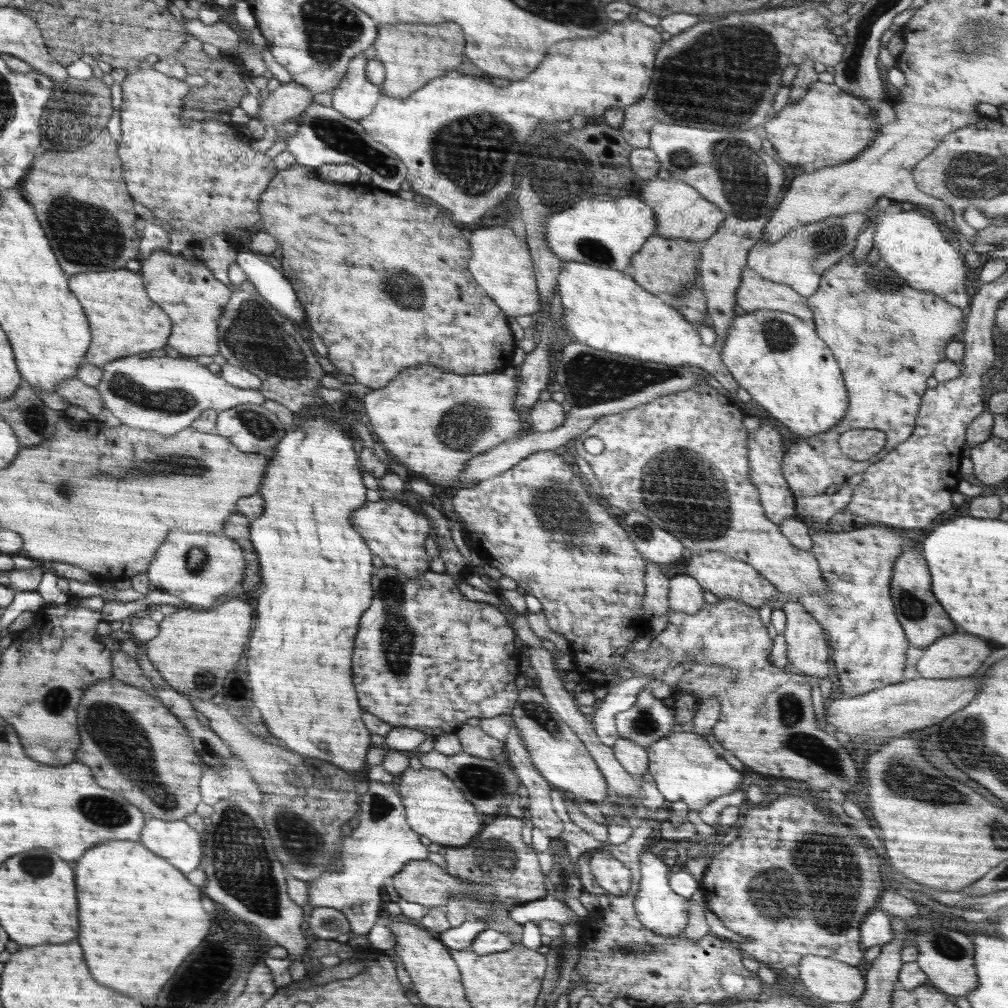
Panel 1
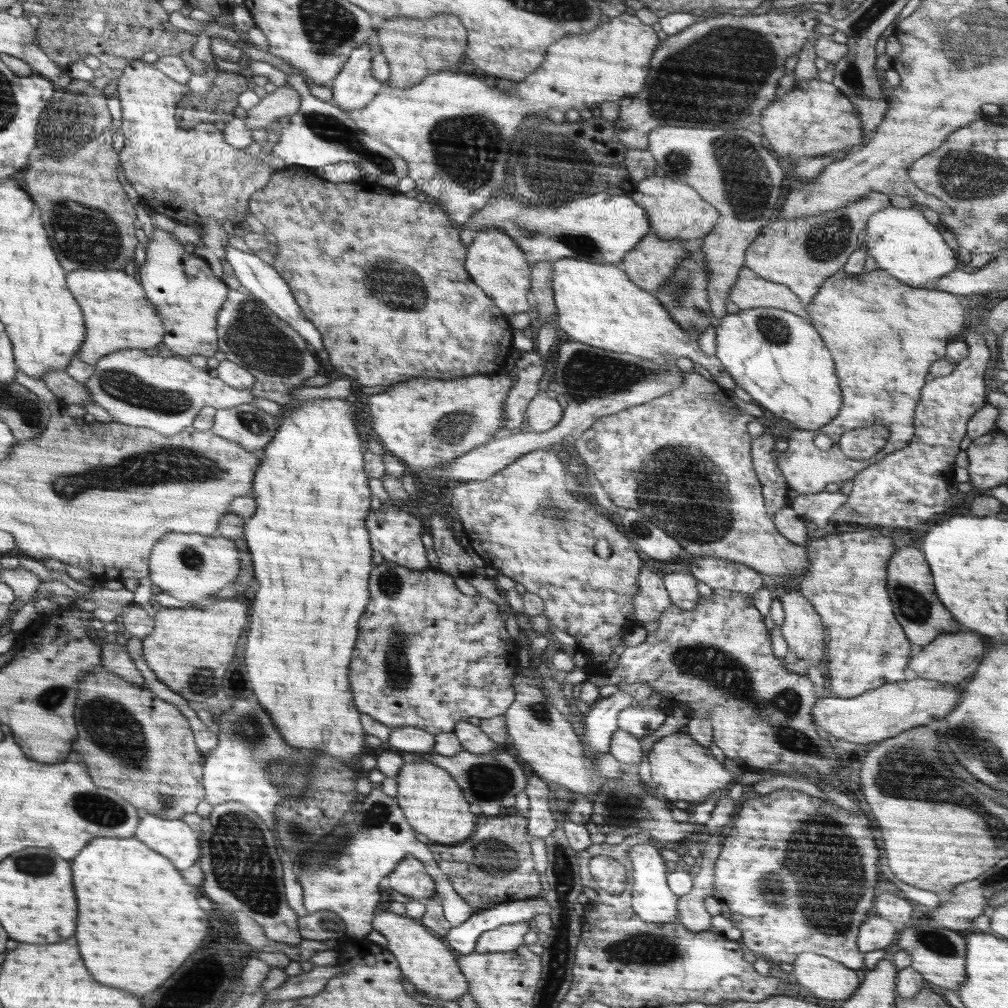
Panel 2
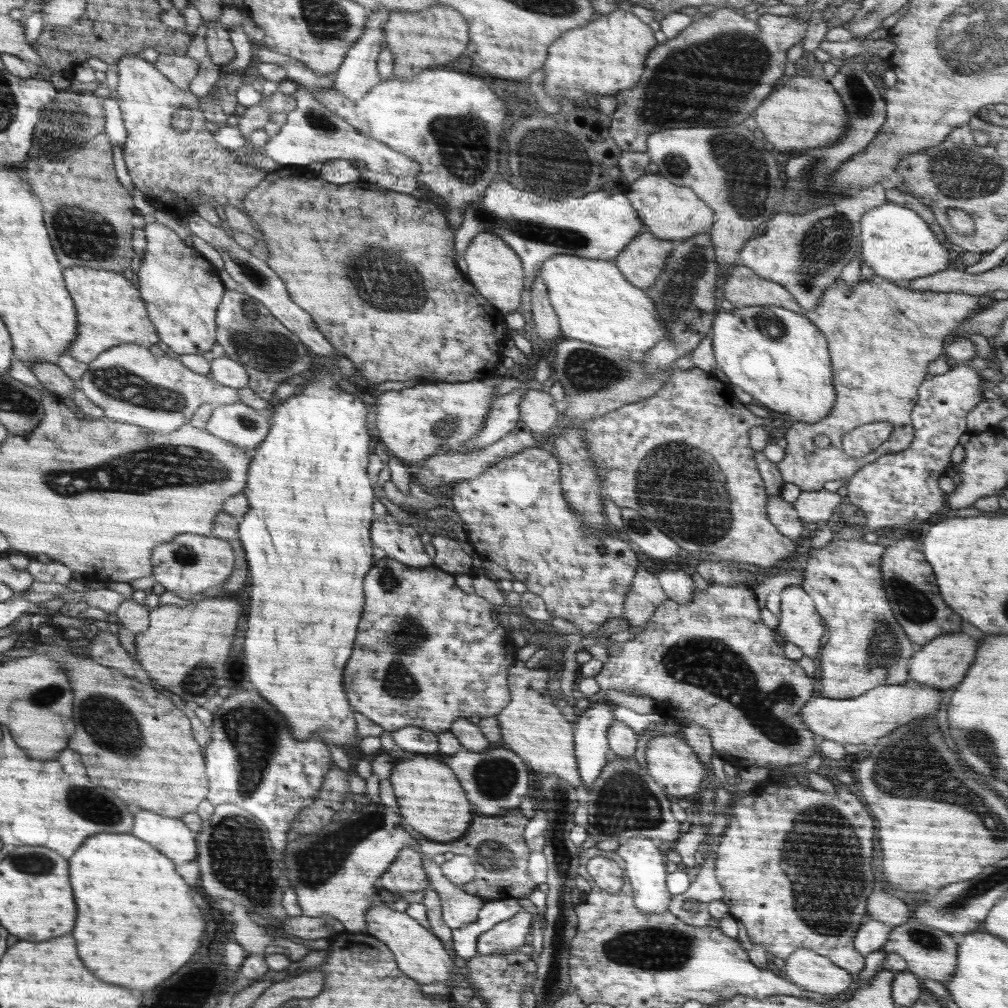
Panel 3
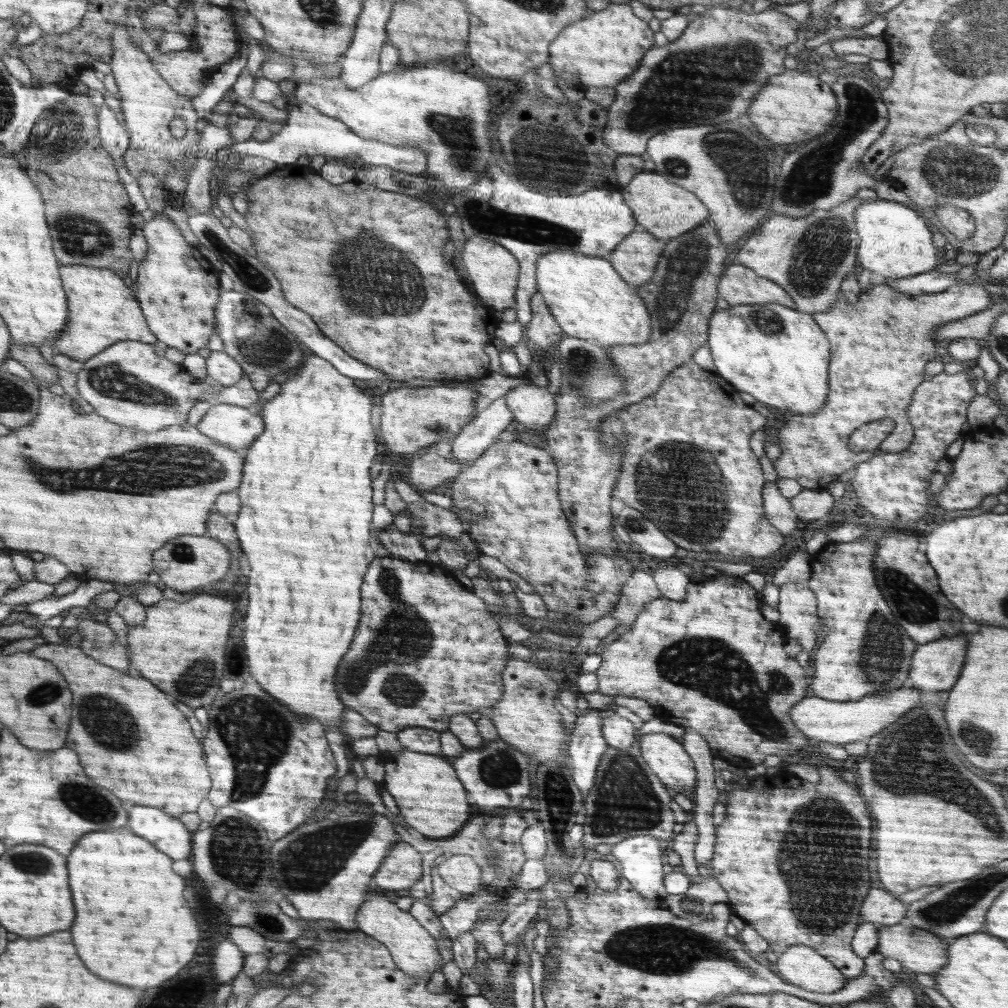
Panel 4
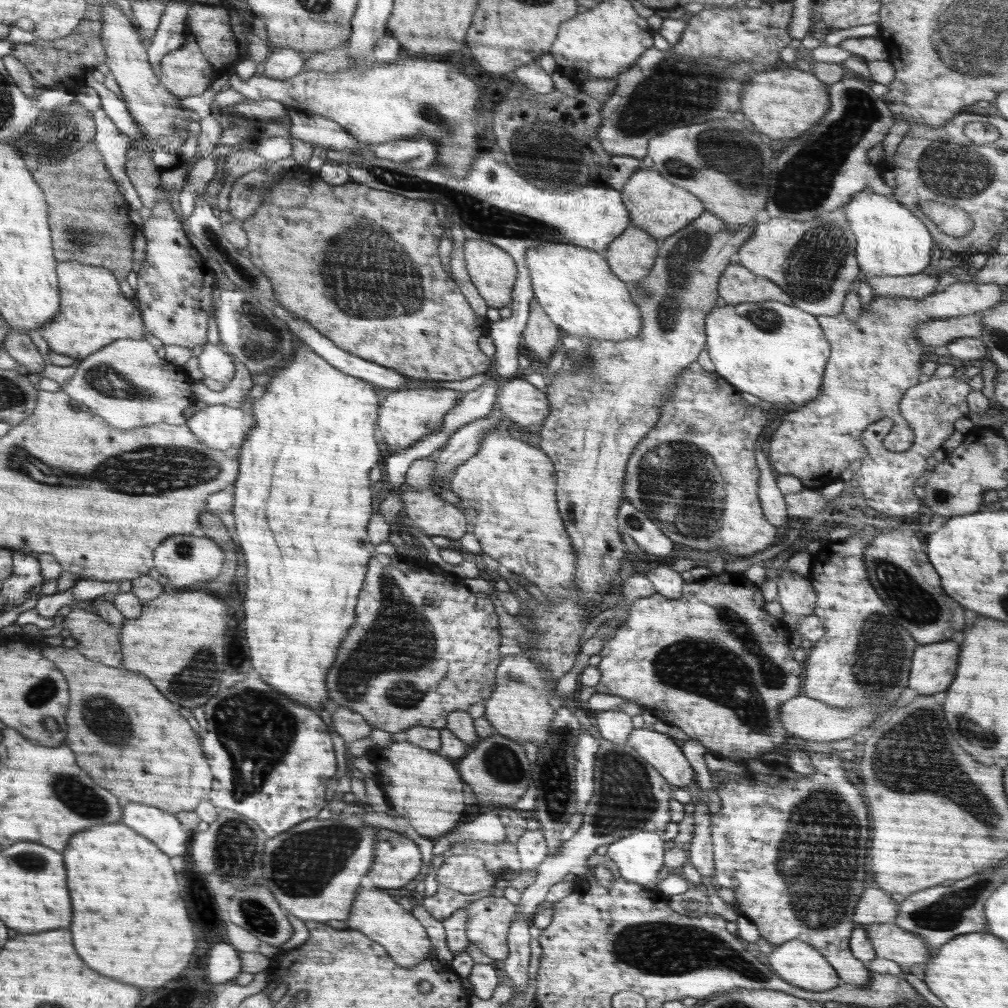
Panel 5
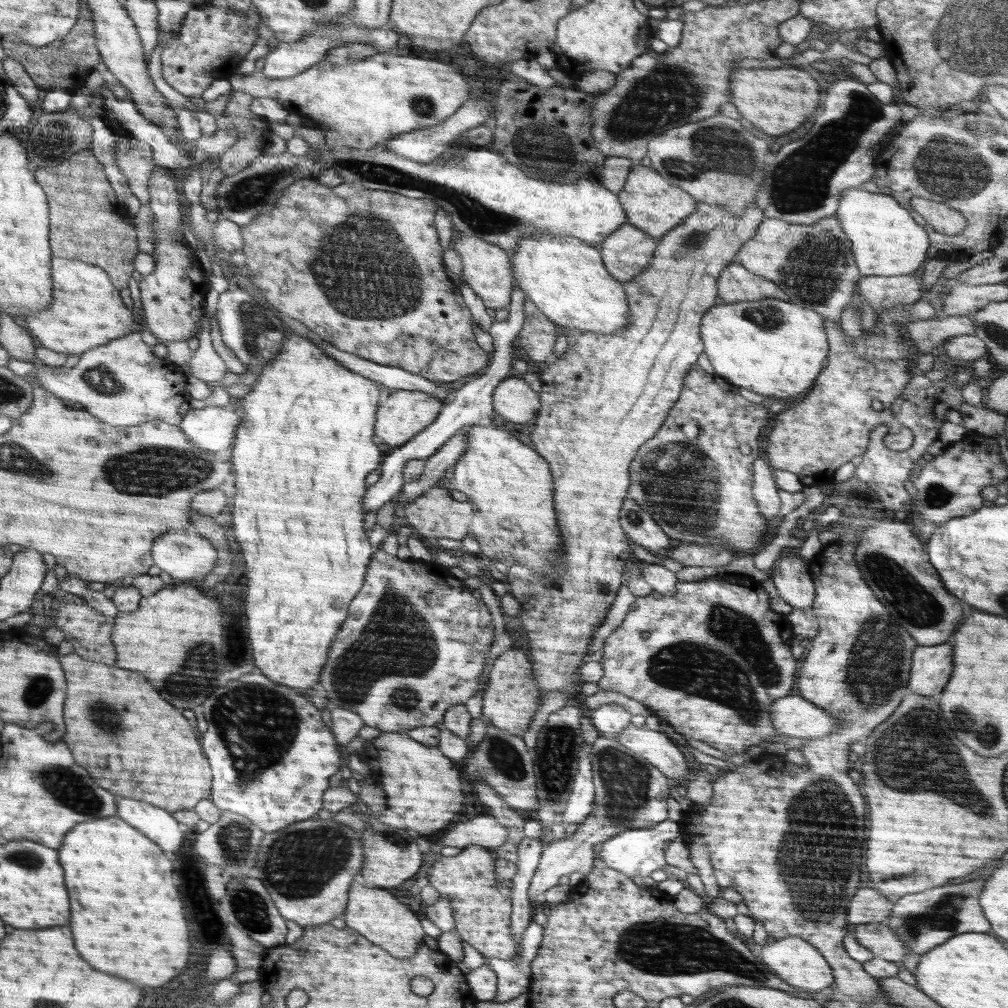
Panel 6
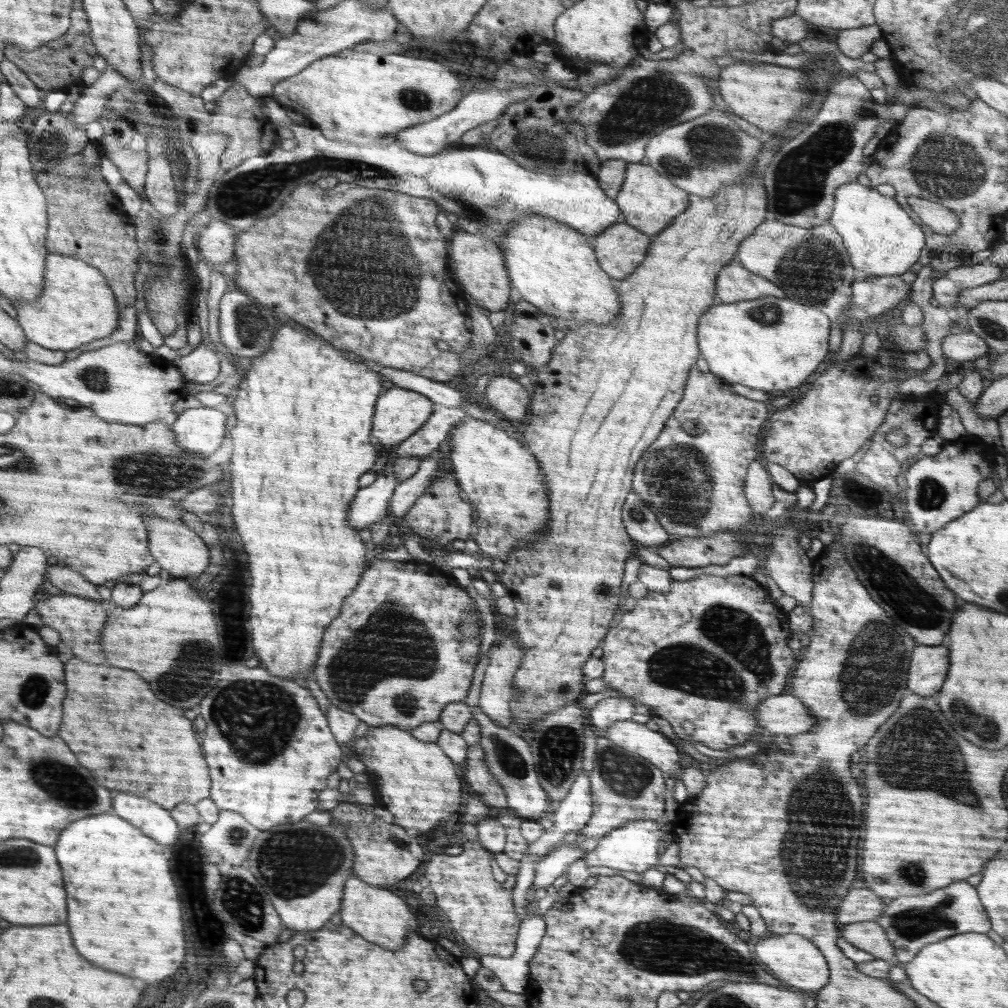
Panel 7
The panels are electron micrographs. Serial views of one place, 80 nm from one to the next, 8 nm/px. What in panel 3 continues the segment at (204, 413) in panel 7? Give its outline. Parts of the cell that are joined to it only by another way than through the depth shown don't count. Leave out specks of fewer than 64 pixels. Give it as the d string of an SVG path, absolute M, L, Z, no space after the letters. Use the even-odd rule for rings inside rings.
M236 402L215 407L204 429L252 453L269 434L272 416L272 410L259 411L250 408L250 405Z

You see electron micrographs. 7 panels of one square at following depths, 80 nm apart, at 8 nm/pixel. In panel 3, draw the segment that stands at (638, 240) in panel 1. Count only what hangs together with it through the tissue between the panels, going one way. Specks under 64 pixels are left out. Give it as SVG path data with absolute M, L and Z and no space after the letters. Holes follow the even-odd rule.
M498 178L485 190L485 195L476 203L469 204L463 210L463 223L458 228L458 258L462 258L464 250L476 234L490 233L499 236L510 248L514 249L521 264L525 266L525 281L535 283L538 272L546 260L557 255L589 257L591 260L614 261L629 246L635 236L643 232L644 225L637 209L632 205L625 193L609 193L596 191L580 197L550 199L538 196L526 188L512 188L506 180Z

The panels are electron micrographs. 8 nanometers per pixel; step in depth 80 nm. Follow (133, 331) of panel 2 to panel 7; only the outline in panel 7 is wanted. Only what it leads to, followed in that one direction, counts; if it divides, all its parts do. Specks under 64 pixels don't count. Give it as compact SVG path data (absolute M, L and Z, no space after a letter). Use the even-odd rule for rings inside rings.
M50 254L50 260L46 260L46 280L45 288L42 289L40 297L35 300L17 300L12 302L17 312L17 324L22 328L26 338L30 342L35 342L40 346L52 350L74 350L79 346L84 346L93 340L106 338L118 329L118 314L120 309L117 308L117 299L114 297L112 289L106 281L101 270L88 266L86 262L70 256L58 256Z

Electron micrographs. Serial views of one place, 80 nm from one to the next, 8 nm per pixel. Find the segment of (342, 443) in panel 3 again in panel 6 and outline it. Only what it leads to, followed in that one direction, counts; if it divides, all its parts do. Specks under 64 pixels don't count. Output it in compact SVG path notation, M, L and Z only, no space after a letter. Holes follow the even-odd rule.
M296 334L287 336L283 342L283 348L277 358L265 364L260 372L256 384L252 384L250 392L242 398L242 408L244 408L244 418L239 425L237 436L235 436L234 450L234 472L236 476L236 496L234 496L234 534L236 540L242 546L244 552L244 562L246 562L246 578L248 578L248 592L246 592L246 616L248 616L248 632L250 632L250 644L254 650L254 664L260 668L262 674L270 676L278 684L290 686L302 694L307 694L307 690L317 689L319 684L318 674L326 664L328 658L328 648L330 642L336 636L336 628L340 628L346 620L348 604L360 592L364 584L364 574L368 562L372 562L372 554L376 552L371 542L368 542L364 534L364 511L363 498L367 494L367 476L380 464L380 452L378 446L372 442L374 436L374 420L377 420L376 410L378 410L378 382L374 382L357 372L352 372L349 368L344 368L336 360L330 358L321 348L318 348L314 341L300 337Z

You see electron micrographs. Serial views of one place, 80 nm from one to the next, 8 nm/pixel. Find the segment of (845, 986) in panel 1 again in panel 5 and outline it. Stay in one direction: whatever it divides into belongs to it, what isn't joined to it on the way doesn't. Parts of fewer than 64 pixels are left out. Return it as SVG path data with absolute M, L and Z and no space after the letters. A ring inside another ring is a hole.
M792 939L773 947L767 957L774 972L794 986L822 992L842 984L835 968L809 944Z

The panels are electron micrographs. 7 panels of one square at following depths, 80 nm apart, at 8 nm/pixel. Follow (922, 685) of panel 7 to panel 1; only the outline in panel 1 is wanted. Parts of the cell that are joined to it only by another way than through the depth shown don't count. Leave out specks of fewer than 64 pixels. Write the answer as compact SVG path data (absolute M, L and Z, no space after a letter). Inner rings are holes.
M952 634L936 640L918 660L922 678L960 678L972 676L990 656L988 644L970 634Z

